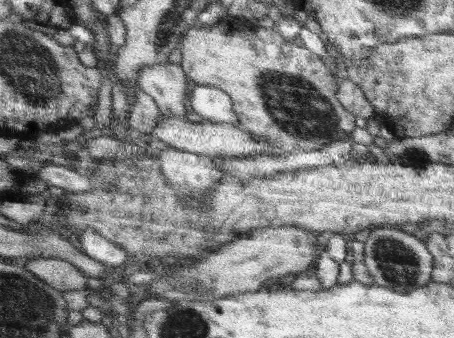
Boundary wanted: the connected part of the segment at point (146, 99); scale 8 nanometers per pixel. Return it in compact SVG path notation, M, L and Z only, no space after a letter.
M139 90L132 93L131 100L128 118L130 127L143 133L150 133L162 118L154 99L148 93Z

